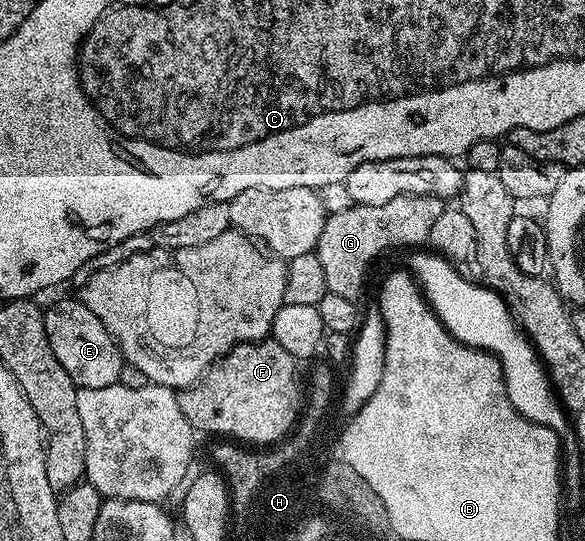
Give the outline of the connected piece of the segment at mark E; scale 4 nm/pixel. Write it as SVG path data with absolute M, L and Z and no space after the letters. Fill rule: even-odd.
M78 297L63 298L50 307L44 309L45 336L49 336L49 348L53 348L53 356L61 363L61 368L69 372L69 376L75 381L78 389L105 388L118 383L119 373L125 365L123 356L119 352L119 346L105 332L105 324L81 304Z

